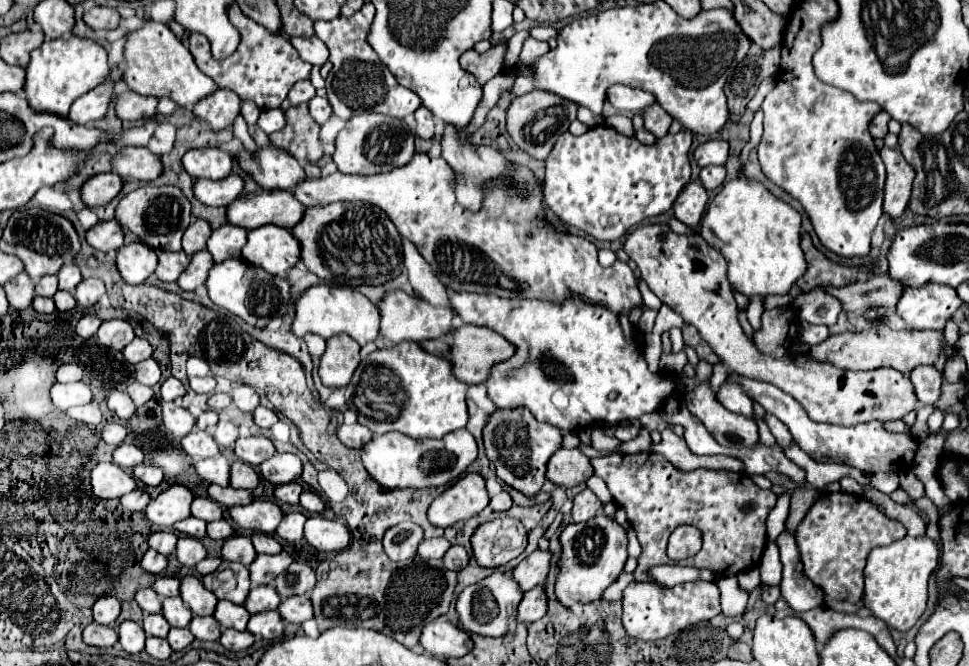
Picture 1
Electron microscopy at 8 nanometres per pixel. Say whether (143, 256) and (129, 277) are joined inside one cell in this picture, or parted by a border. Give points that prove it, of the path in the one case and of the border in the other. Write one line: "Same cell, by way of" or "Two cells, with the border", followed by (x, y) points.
Same cell, by way of (136, 267)

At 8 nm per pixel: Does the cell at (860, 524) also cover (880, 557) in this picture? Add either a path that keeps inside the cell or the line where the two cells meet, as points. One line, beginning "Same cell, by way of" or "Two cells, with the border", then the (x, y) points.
Two cells, with the border (866, 611), (863, 572), (870, 551), (879, 546), (891, 545), (903, 539), (907, 534)

